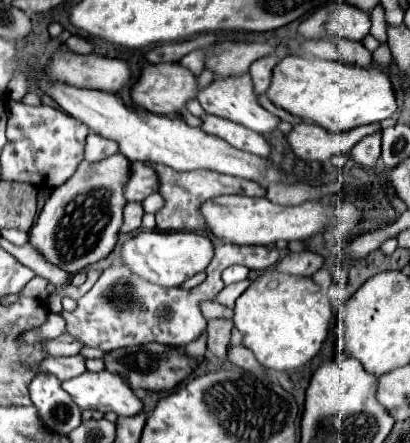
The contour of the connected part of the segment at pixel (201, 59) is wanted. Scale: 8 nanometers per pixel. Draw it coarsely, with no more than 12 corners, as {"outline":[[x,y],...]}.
{"outline":[[205,50],[181,58],[181,66],[199,76],[205,68]]}

